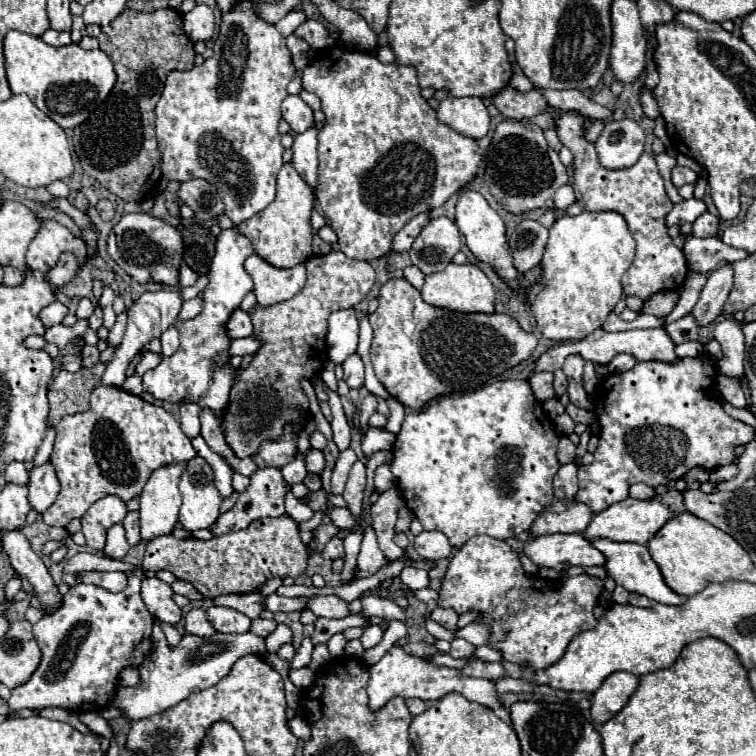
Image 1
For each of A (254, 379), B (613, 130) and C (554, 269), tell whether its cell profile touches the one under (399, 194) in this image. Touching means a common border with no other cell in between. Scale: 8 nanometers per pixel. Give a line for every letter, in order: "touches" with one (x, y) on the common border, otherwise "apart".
A: touches (352, 257)
B: apart
C: apart

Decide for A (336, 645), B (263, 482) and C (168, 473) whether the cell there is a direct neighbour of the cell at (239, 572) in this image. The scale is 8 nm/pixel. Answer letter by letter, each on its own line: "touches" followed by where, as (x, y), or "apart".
A: apart
B: touches (248, 525)
C: touches (158, 535)

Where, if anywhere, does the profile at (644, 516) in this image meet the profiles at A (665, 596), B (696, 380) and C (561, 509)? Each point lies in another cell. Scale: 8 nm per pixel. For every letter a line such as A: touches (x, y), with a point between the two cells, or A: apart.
A: touches (617, 541)
B: touches (611, 505)
C: touches (588, 524)

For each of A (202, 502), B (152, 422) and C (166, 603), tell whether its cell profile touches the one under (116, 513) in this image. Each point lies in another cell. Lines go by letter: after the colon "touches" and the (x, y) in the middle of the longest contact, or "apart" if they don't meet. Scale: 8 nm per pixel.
A: apart
B: touches (103, 497)
C: apart

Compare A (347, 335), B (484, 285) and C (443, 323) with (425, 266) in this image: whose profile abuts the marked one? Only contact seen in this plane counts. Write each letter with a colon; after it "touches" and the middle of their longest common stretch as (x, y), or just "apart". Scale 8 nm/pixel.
A: apart
B: touches (438, 271)
C: apart

